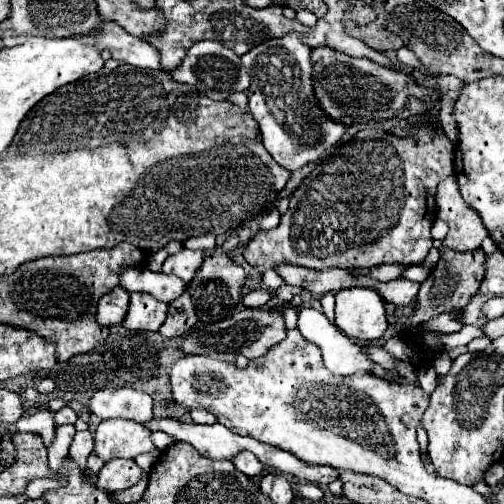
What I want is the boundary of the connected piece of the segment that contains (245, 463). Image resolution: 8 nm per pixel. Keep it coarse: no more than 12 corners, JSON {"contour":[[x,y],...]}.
{"contour":[[252,452],[232,458],[234,466],[246,476],[262,472],[262,464]]}

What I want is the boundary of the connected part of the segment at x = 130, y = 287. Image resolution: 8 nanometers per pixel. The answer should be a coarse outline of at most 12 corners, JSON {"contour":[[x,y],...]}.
{"contour":[[124,268],[120,288],[170,304],[186,290],[176,276]]}

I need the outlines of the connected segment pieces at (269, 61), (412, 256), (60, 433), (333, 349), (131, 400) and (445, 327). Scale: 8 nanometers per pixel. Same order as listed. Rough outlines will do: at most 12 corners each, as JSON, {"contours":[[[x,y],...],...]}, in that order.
{"contours":[[[298,34],[244,54],[264,148],[294,172],[342,138]],[[360,130],[242,256],[260,274],[420,264],[454,148]],[[74,426],[56,428],[48,448],[48,466],[60,470],[68,456],[70,442],[76,434]],[[302,308],[298,330],[322,350],[330,372],[374,372],[360,344],[316,308]],[[132,388],[98,390],[88,408],[100,420],[148,422],[152,398]],[[443,314],[430,318],[426,330],[444,334],[458,332],[451,316]]]}

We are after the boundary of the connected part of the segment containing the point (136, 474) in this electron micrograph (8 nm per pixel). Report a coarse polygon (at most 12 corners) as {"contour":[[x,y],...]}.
{"contour":[[108,460],[96,486],[106,492],[138,484],[142,470],[134,460]]}

